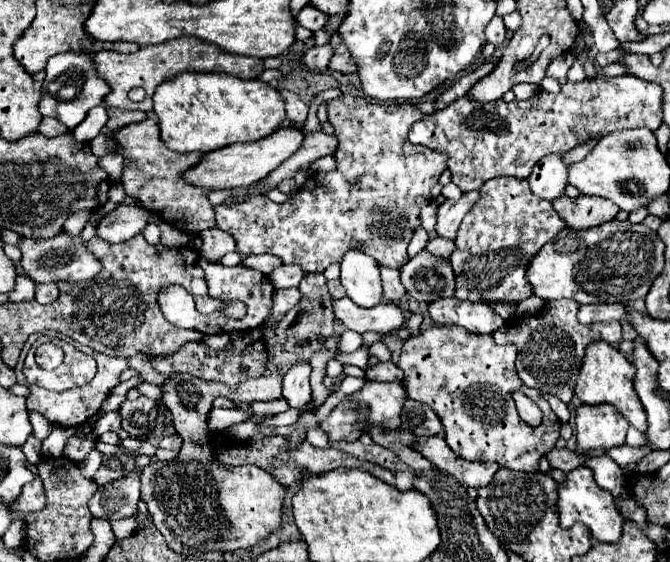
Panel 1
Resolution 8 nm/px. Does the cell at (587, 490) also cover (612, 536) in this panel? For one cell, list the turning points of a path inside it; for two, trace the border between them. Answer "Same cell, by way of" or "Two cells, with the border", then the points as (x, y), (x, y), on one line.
Same cell, by way of (597, 513)

